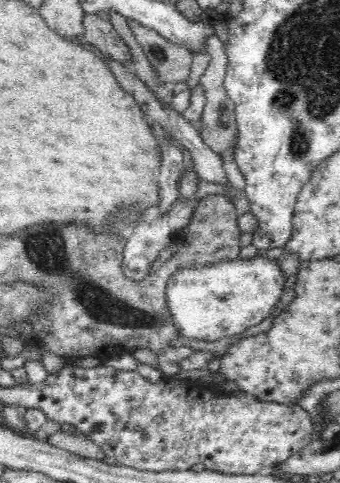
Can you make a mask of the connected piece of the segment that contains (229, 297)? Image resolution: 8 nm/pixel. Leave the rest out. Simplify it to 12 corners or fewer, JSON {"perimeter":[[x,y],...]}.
{"perimeter":[[277,260],[182,268],[166,298],[180,336],[218,341],[270,316]]}

